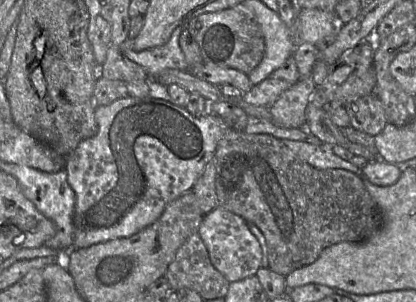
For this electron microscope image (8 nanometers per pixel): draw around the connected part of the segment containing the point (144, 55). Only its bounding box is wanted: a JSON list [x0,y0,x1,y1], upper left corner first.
[120,25,188,76]

